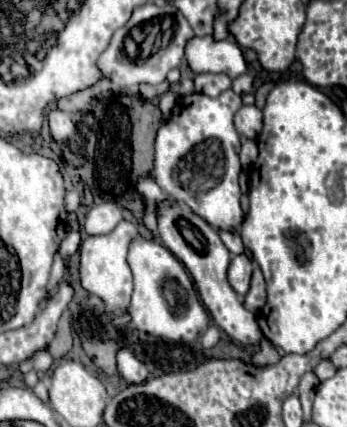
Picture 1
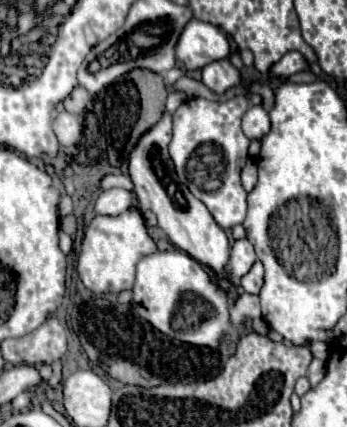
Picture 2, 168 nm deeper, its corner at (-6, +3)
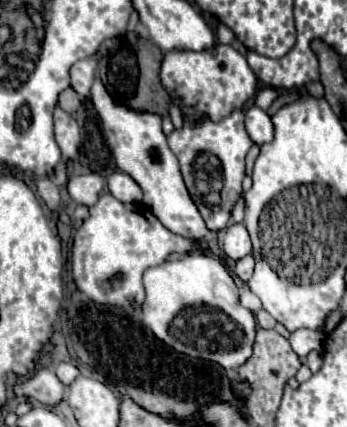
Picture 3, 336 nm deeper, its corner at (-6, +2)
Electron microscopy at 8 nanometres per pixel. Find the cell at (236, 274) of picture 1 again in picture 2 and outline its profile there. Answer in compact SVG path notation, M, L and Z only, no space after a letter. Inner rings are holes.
M248 238L234 240L232 248L230 248L230 270L232 270L232 274L242 278L252 268L254 262L256 262L256 254L254 254L252 242Z

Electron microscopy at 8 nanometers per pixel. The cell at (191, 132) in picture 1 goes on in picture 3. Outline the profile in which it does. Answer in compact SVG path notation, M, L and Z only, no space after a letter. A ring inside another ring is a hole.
M234 109L218 123L210 117L204 117L198 123L190 123L188 119L184 119L182 129L174 129L168 135L168 145L180 161L184 183L208 229L216 233L226 229L232 217L232 207L242 197L242 179L246 175L244 159L248 149L252 147L252 139L244 129L244 111Z

